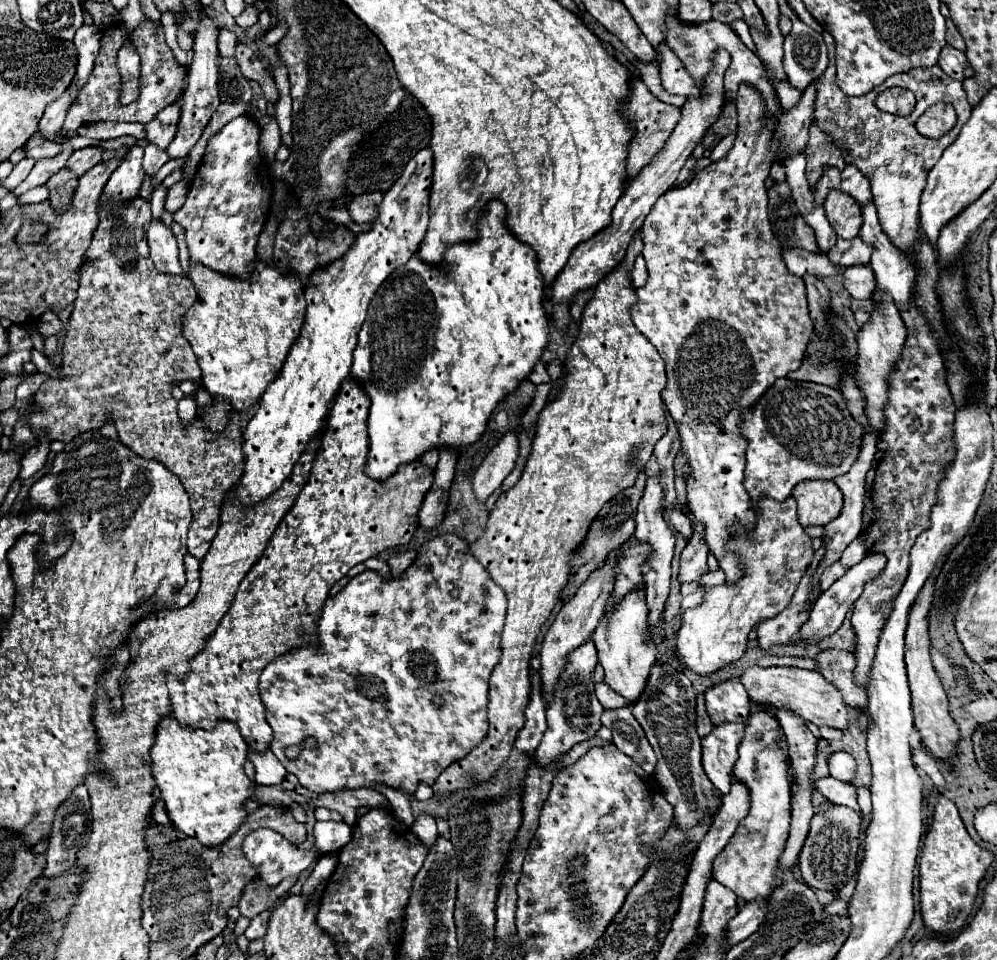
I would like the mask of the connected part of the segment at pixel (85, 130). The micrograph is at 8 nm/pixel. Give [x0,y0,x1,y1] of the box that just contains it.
[77,122,145,140]

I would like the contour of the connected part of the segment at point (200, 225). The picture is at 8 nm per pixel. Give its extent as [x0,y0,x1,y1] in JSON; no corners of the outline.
[174,115,272,279]

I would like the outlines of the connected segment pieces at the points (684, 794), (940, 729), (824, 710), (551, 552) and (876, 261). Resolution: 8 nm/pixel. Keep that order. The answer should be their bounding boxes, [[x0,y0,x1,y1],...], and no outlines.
[[630,665,720,827],[906,563,960,761],[740,665,850,731],[432,233,668,799],[860,203,916,309]]

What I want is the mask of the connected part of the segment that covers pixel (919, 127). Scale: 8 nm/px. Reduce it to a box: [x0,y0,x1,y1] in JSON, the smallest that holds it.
[916,102,957,139]

